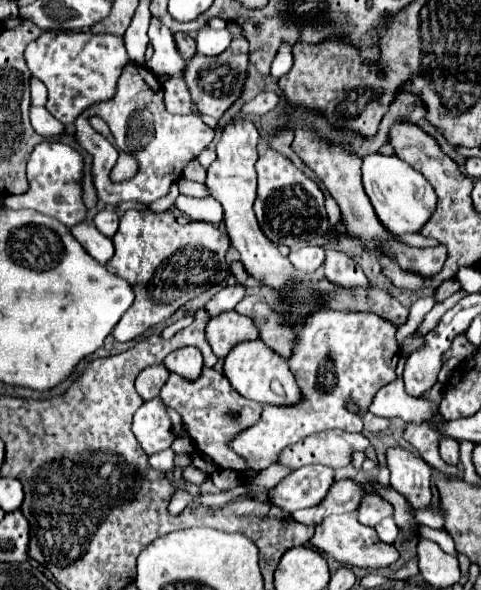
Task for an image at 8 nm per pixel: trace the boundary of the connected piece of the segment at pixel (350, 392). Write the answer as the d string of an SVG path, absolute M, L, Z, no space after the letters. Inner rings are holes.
M319 306L315 312L307 314L305 324L297 330L295 338L293 354L287 362L301 386L303 398L291 406L265 404L259 422L241 432L231 444L231 448L243 456L253 470L263 470L275 464L283 448L309 434L331 428L361 432L361 418L373 396L395 378L395 366L401 354L395 342L395 324L381 320L373 312L329 310ZM347 404L357 404L359 412L347 410Z

